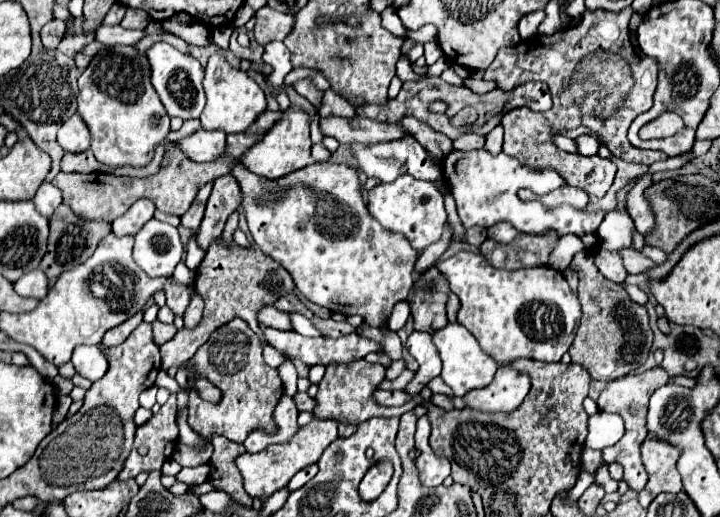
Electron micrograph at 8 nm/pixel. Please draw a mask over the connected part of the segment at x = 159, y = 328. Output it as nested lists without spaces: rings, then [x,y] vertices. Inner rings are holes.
[[[155,320],[152,322],[152,332],[154,342],[157,342],[157,344],[161,346],[161,344],[165,344],[165,342],[173,338],[173,334],[177,332],[177,328],[175,328],[174,324],[163,324],[158,320]],[[167,330],[171,330],[169,336],[167,336]]]

